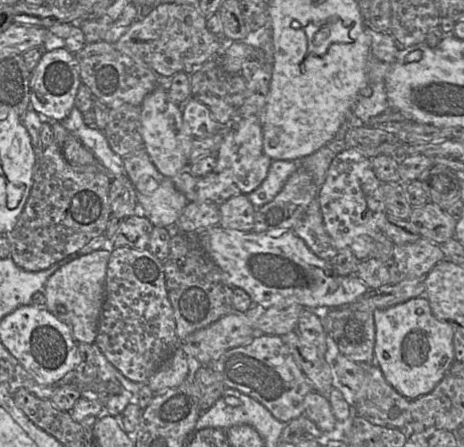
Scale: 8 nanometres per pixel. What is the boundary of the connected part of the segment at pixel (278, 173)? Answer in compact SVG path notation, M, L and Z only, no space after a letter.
M274 160L268 170L267 176L261 185L248 194L253 206L258 209L272 201L281 191L287 179L299 168L297 161Z

